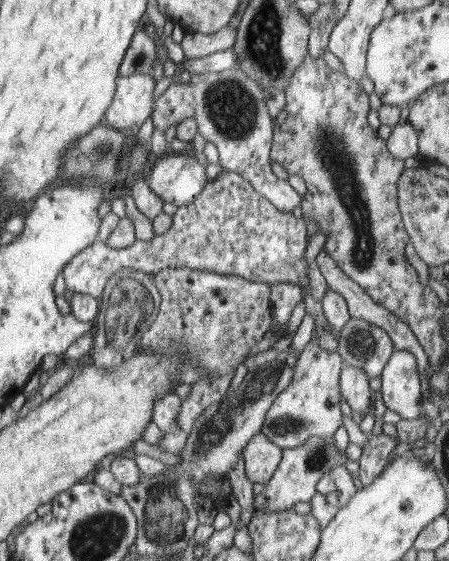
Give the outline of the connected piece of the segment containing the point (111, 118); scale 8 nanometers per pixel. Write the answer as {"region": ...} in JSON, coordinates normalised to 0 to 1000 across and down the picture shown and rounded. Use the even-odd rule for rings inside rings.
{"region":[[[334,134],[267,135],[252,184],[236,198],[232,219],[245,228],[290,232],[298,221],[316,221],[341,201],[343,143]]]}

